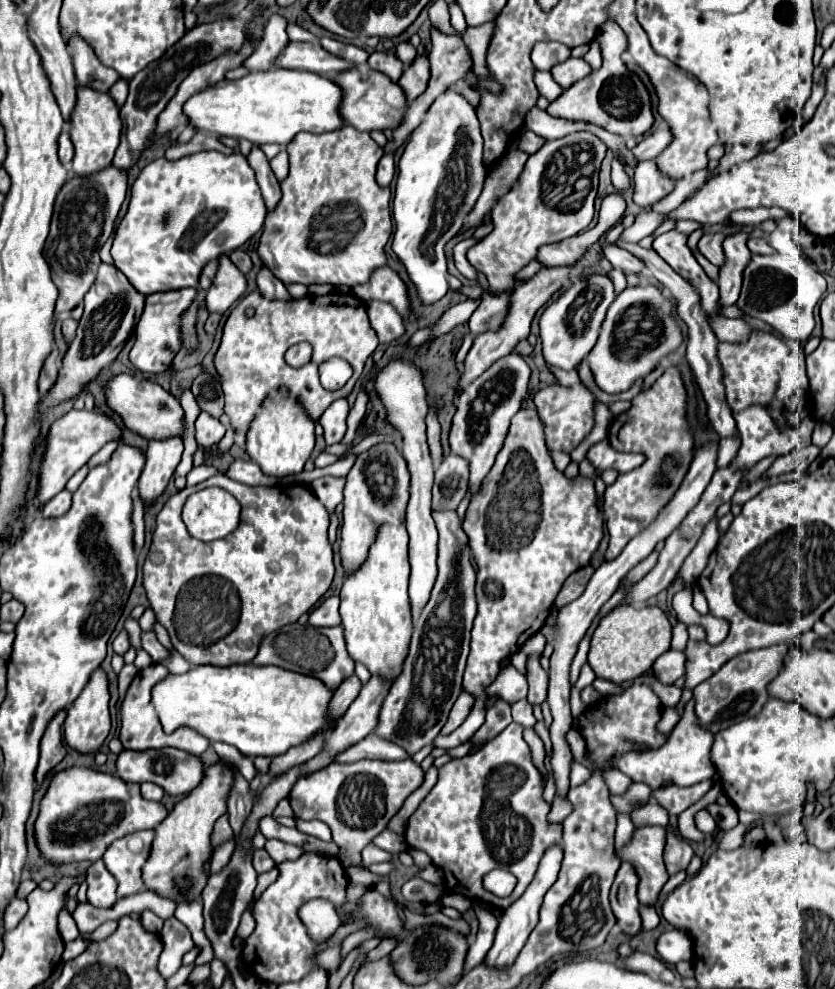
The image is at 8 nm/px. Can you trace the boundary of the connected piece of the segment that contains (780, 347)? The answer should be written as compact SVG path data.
M758 331L752 335L744 345L732 343L718 343L718 357L724 369L724 385L726 385L726 399L732 411L740 411L752 403L770 403L778 383L778 371L782 361L788 353L788 347L782 339Z

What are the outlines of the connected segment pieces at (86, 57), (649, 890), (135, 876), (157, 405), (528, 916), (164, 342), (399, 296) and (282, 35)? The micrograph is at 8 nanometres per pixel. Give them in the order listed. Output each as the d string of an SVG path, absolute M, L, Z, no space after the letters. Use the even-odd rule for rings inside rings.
M68 37L66 43L80 85L90 85L98 91L108 91L120 79L114 69L108 69L98 61L96 53L90 49L90 45L86 45L86 41L82 41L82 37Z
M642 825L636 827L632 839L624 847L616 847L614 855L622 863L630 863L640 877L638 899L642 905L654 905L660 889L668 881L664 867L664 847L666 847L666 827Z
M136 831L130 833L112 845L108 845L104 853L104 863L108 871L118 881L118 897L126 897L144 889L140 879L140 869L150 853L150 843L154 839L154 831Z
M118 375L106 385L106 401L112 411L116 411L126 427L138 435L142 435L148 441L156 441L162 437L182 437L186 433L186 417L180 407L180 401L170 395L166 389L160 385L144 379L144 377L134 377L134 375Z
M550 847L546 851L546 855L542 857L540 867L536 871L536 877L528 885L524 895L518 901L514 901L508 909L502 911L500 925L496 929L496 939L494 939L494 945L492 945L492 949L488 951L488 955L484 959L484 965L490 965L494 969L508 969L510 965L514 965L518 953L522 951L522 945L526 943L526 937L532 933L534 925L538 923L538 911L540 911L540 905L542 905L542 897L548 891L548 887L556 881L558 871L560 871L560 861L562 861L562 847Z
M178 289L166 293L152 293L146 297L144 313L134 327L134 347L130 351L130 361L136 369L144 373L164 373L170 369L172 359L180 351L180 331L178 319L192 305L196 289Z
M390 267L378 269L368 283L356 285L356 287L352 289L352 293L354 293L358 299L362 299L362 301L370 301L370 299L386 301L386 303L394 305L394 309L398 309L400 315L404 315L406 309L408 309L406 285L404 285L404 281L398 277L398 273L392 271Z
M272 15L266 23L264 37L258 43L258 49L242 63L248 71L270 71L276 69L274 61L278 53L288 45L288 35L286 35L286 21L278 15Z

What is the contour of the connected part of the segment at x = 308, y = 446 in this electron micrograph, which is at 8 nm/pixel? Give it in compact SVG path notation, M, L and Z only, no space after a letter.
M286 387L276 389L260 407L246 435L246 453L266 475L286 477L300 473L314 449L314 421L308 417L298 395Z

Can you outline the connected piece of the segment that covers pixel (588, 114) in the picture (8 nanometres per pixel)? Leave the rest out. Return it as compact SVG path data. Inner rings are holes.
M608 19L598 31L596 41L590 43L590 51L584 55L584 59L590 61L594 73L574 83L570 89L566 89L556 101L548 105L546 111L552 117L560 117L566 121L586 121L616 135L642 135L652 127L654 117L650 109L650 95L644 83L638 79L638 75L630 73L622 61L622 53L626 51L626 35L616 21ZM596 41L600 41L602 53ZM602 57L604 57L604 63L602 63Z

